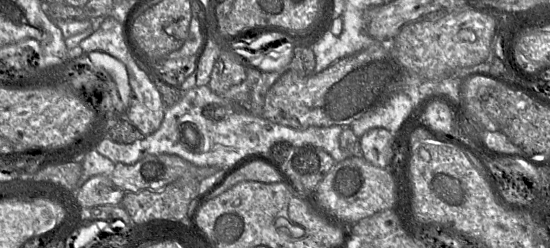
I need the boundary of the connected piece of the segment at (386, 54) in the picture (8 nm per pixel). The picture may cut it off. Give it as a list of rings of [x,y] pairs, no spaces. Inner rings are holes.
[[[374,43],[337,60],[319,73],[299,75],[295,71],[285,72],[267,92],[261,117],[293,129],[307,129],[311,126],[350,127],[354,121],[381,109],[395,93],[402,90],[402,81],[405,81],[405,70],[392,56],[392,43]]]

